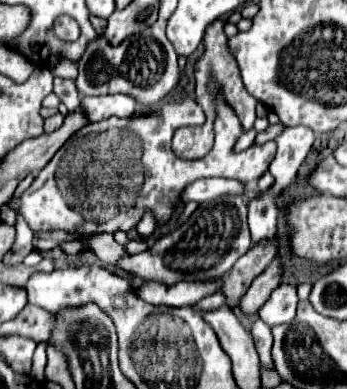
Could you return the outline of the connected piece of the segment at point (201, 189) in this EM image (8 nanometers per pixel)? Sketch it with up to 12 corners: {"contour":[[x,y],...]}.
{"contour":[[202,178],[182,192],[182,202],[218,196],[246,198],[246,186],[226,178]]}

